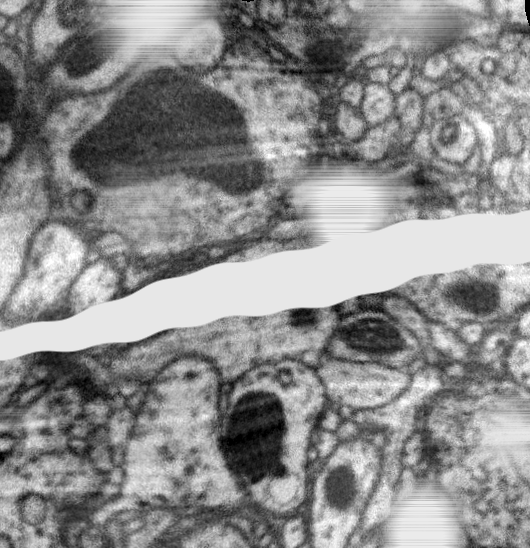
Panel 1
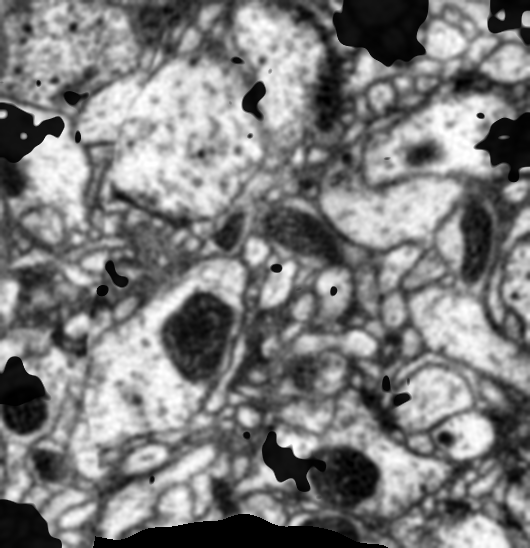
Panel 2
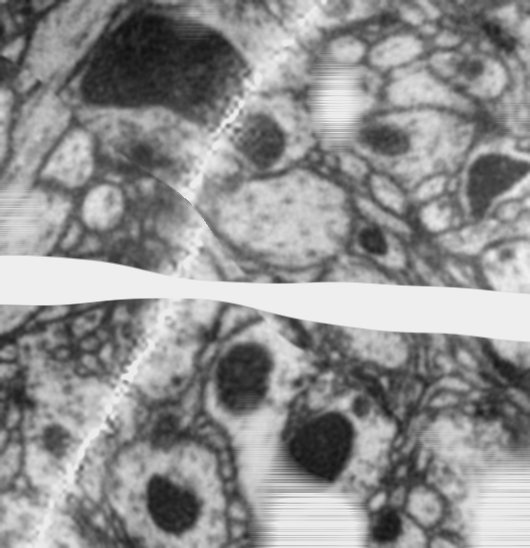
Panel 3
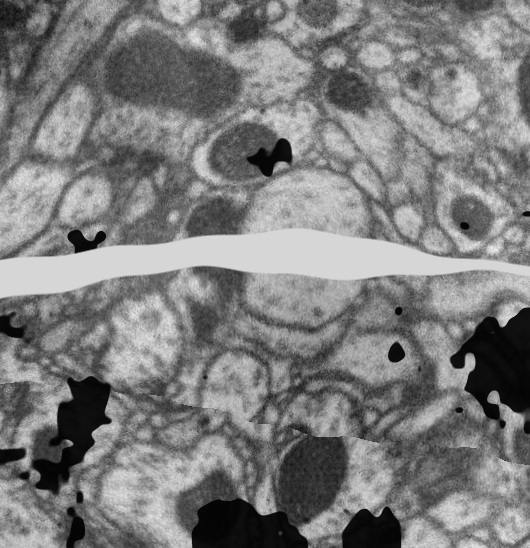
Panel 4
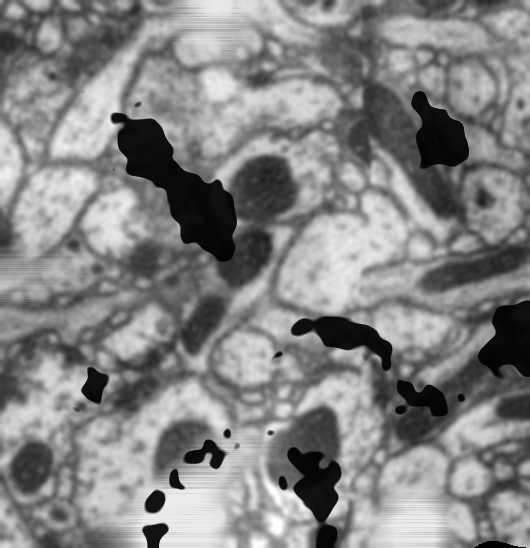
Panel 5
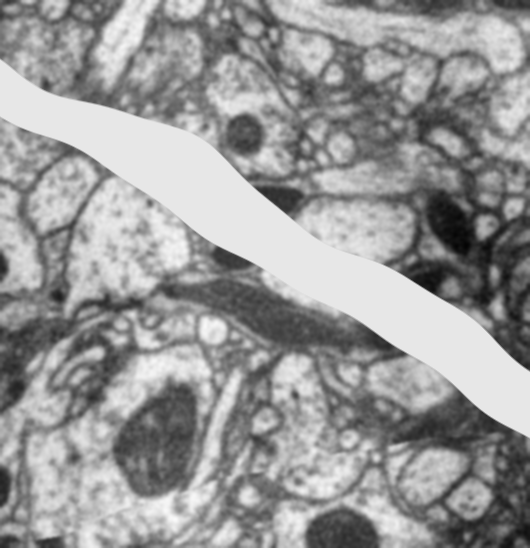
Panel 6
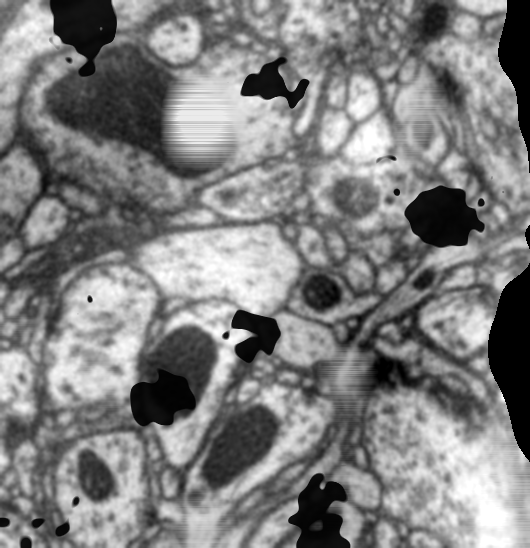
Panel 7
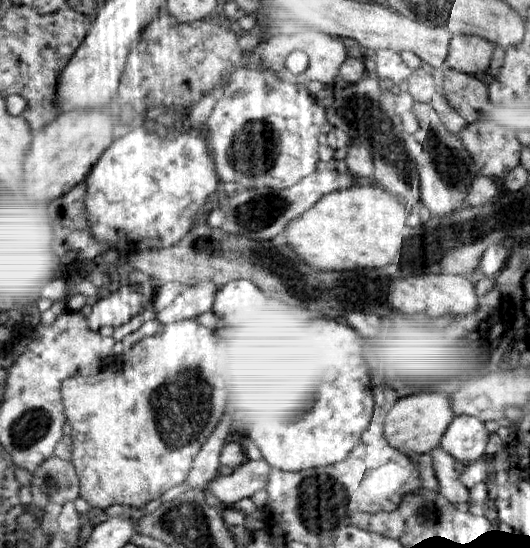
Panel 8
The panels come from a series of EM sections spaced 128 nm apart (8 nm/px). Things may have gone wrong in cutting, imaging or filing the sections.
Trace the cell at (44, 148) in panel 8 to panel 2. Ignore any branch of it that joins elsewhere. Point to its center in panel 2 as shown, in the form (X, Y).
(107, 116)

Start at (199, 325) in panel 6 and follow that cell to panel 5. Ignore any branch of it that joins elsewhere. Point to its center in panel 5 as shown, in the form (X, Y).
(246, 359)

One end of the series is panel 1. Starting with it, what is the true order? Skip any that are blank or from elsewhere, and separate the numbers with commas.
1, 7, 3, 4, 5, 8, 6, 2

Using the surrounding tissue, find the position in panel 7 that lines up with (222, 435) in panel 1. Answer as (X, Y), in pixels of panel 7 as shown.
(147, 355)

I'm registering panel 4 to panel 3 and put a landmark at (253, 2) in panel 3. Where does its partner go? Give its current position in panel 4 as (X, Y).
(255, 17)

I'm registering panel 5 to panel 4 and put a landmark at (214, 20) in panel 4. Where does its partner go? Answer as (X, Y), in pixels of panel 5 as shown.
(239, 62)

